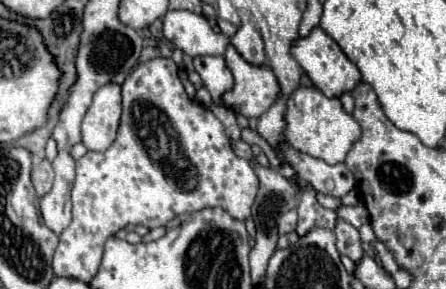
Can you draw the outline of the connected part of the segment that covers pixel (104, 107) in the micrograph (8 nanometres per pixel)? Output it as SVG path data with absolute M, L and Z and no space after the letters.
M108 83L94 95L94 101L84 115L82 143L90 151L106 151L116 139L120 113L120 85Z

